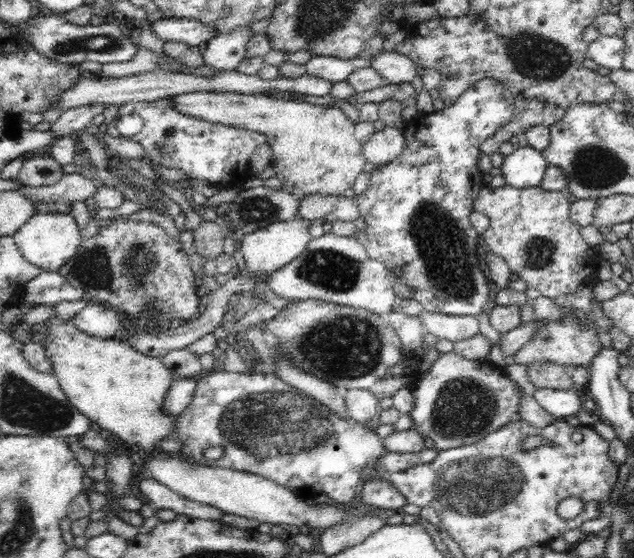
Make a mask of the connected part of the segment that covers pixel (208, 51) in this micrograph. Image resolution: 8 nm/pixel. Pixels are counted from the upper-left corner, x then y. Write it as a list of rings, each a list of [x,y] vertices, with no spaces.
[[[250,26],[217,34],[202,48],[204,65],[216,70],[232,71],[245,59],[251,36]]]

